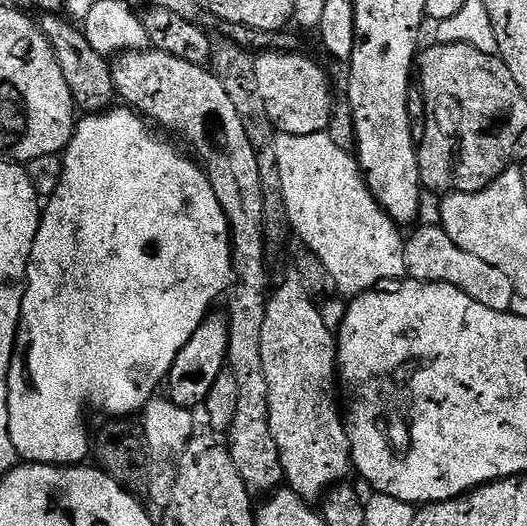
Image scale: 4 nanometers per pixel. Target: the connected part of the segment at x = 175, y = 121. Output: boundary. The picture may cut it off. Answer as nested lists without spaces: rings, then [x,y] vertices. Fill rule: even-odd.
[[[153,47],[141,52],[122,52],[110,61],[115,94],[122,97],[129,108],[143,118],[155,117],[166,129],[179,133],[190,144],[189,152],[202,166],[206,178],[220,199],[220,207],[230,228],[230,330],[226,363],[228,371],[236,375],[239,389],[236,419],[228,434],[232,463],[240,471],[251,494],[269,494],[283,484],[282,460],[272,439],[270,408],[268,407],[268,379],[264,379],[264,359],[260,359],[260,331],[272,284],[266,275],[268,246],[264,235],[264,194],[261,191],[260,170],[256,151],[248,141],[239,112],[224,91],[217,75],[205,65],[184,63],[171,53],[161,53]]]

